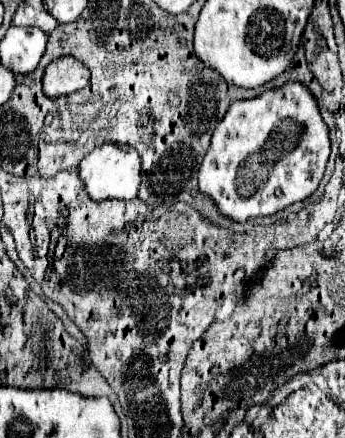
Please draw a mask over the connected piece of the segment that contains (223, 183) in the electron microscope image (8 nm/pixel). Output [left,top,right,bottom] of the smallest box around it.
[199,81,329,223]

